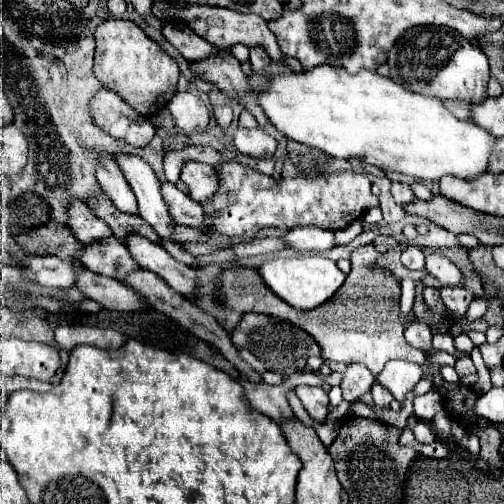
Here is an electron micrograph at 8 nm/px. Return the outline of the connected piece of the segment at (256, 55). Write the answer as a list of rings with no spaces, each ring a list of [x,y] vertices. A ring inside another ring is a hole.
[[[259,46],[257,48],[249,48],[249,52],[251,52],[249,62],[251,62],[253,70],[263,70],[269,64],[269,54],[263,48],[259,48]]]

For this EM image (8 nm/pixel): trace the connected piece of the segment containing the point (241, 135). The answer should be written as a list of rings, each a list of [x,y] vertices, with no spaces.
[[[237,128],[237,132],[233,134],[233,144],[241,154],[257,160],[267,160],[269,156],[275,154],[275,148],[277,148],[275,138],[271,138],[261,128],[255,128],[255,130]]]

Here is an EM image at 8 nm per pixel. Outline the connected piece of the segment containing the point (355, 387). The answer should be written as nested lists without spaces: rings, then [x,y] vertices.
[[[351,364],[347,372],[343,374],[341,390],[343,390],[343,400],[347,402],[357,402],[361,394],[369,392],[373,386],[373,374],[367,366],[363,364]]]

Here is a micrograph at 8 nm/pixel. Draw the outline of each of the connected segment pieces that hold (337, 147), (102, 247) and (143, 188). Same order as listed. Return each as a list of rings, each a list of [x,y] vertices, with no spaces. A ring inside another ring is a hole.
[[[329,64],[301,72],[279,72],[267,76],[267,86],[257,92],[257,102],[271,124],[289,140],[313,146],[333,158],[359,158],[383,172],[401,172],[419,180],[439,180],[445,174],[475,178],[487,170],[489,154],[495,138],[473,122],[455,118],[437,98],[421,96],[395,84],[391,78],[371,70],[349,74]]]
[[[117,236],[85,244],[79,260],[91,272],[97,272],[115,280],[123,280],[127,274],[139,270],[137,262],[133,262],[129,250]]]
[[[123,152],[117,154],[117,164],[123,170],[137,198],[139,216],[153,226],[159,238],[173,240],[171,236],[173,218],[169,218],[169,212],[165,210],[165,202],[161,198],[161,184],[155,172],[151,170],[151,166],[143,158],[133,156],[133,154],[123,154]]]

